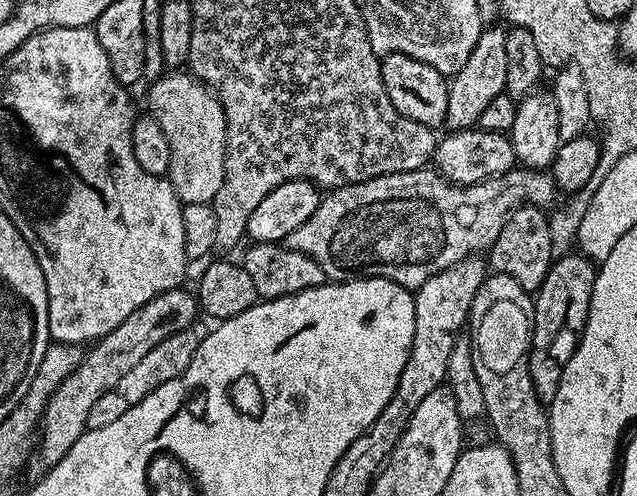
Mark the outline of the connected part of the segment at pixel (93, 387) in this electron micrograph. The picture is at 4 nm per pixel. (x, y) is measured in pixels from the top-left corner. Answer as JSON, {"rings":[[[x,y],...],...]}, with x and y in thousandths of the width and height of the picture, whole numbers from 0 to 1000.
{"rings":[[[278,581],[267,589],[254,589],[254,597],[242,597],[217,629],[204,629],[179,669],[166,679],[143,692],[144,706],[127,720],[122,742],[91,774],[91,782],[75,804],[66,845],[66,873],[60,883],[60,923],[69,944],[80,944],[116,903],[116,895],[132,877],[138,865],[135,837],[141,833],[141,815],[154,808],[154,798],[182,784],[185,766],[204,750],[223,728],[223,718],[242,702],[242,694],[254,694],[261,677],[273,677],[273,669],[286,669],[297,663],[311,635],[311,603],[306,591],[289,587],[289,581]]]}

